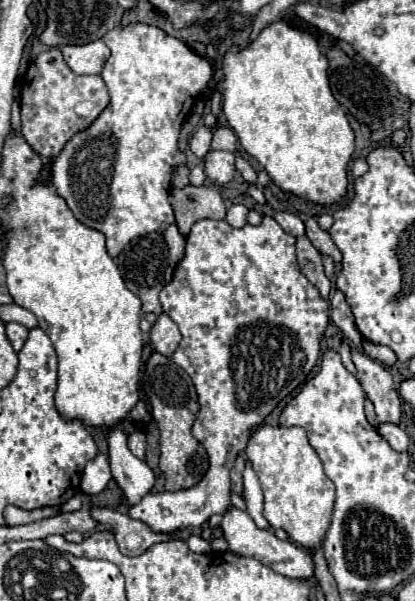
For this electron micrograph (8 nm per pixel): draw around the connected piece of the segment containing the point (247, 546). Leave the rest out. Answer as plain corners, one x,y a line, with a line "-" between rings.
229,506
229,510
223,514
221,530
223,530
223,536
225,536
227,544
229,544
229,552
239,554
239,556
255,558
261,564
265,564
267,568
271,568
273,572
283,574
283,576
295,576
295,578
309,578
309,576
313,576
313,560
303,548
295,546
289,540
279,540
269,530
257,530
253,518
247,512
239,510
237,506

